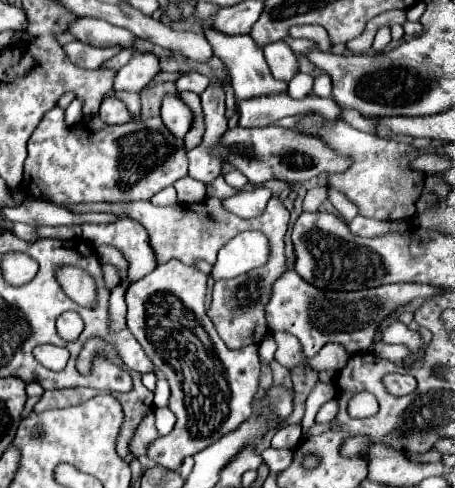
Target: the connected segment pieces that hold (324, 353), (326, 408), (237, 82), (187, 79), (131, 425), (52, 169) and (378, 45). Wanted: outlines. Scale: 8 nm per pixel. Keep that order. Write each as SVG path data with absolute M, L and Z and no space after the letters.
M335 343L324 345L316 356L307 358L307 362L309 366L317 372L324 370L340 371L347 364L338 362L338 353L336 353Z
M332 398L330 402L326 402L326 404L322 406L322 422L334 420L336 414L338 414L338 398Z
M196 4L194 6L194 18L202 24L204 34L210 42L210 46L214 48L214 54L228 66L230 70L230 78L232 78L232 88L238 100L248 100L252 96L262 96L262 94L274 94L274 92L282 92L288 88L286 82L278 82L270 76L268 64L264 60L262 48L252 40L250 34L242 34L242 36L222 36L222 32L214 32L214 28L210 28L210 16L214 16L214 12L218 12L220 8L214 8L214 4Z
M190 72L190 74L182 74L178 80L176 80L176 88L178 92L182 90L190 90L190 92L196 92L196 94L202 94L206 88L208 88L210 80L198 72Z
M132 372L130 374L134 380L134 390L128 392L128 446L130 440L138 428L138 424L142 422L142 418L154 408L152 406L152 398L154 394L142 384L142 374L140 372Z
M52 108L46 112L28 142L28 158L24 164L22 188L28 196L42 198L54 204L72 202L128 202L128 200L150 200L156 192L172 186L176 180L188 176L188 156L184 140L178 140L162 124L160 118L136 120L126 124L108 126L100 118L80 120L76 126L64 122L64 110Z
M384 26L384 28L380 28L380 30L376 32L376 38L374 38L372 48L374 48L376 52L382 52L382 50L384 50L384 46L386 46L390 40L392 40L392 36L390 36L390 28L388 28L388 26Z

